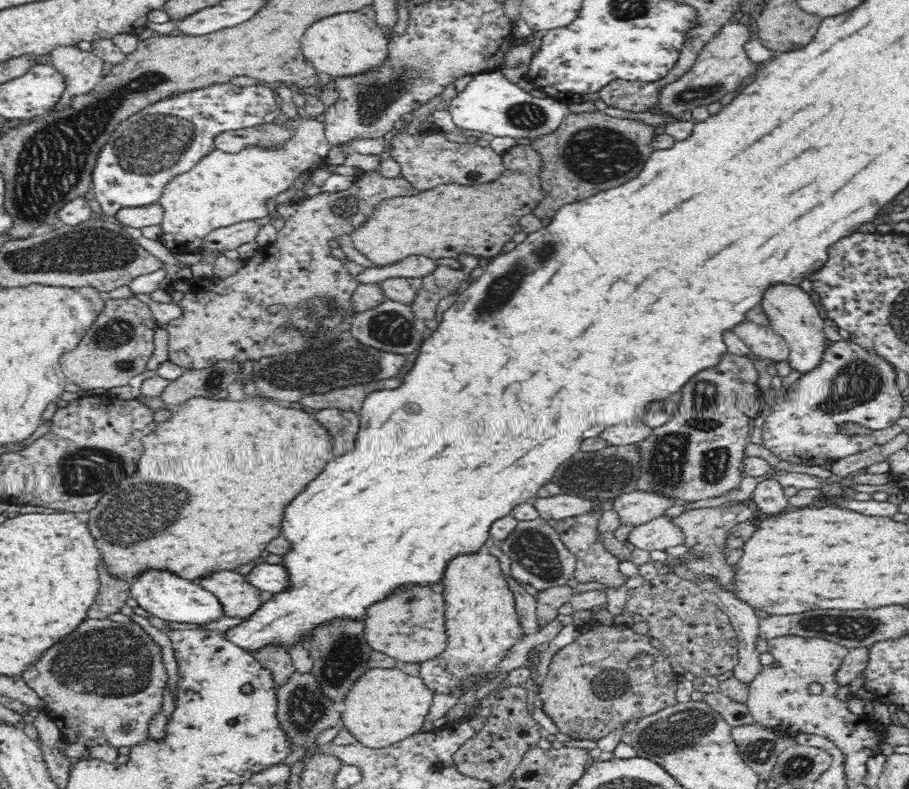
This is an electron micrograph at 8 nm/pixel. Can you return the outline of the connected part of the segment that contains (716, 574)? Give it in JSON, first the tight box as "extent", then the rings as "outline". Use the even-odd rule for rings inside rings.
{"extent":[674,502,752,589],"outline":[[[729,502],[722,503],[719,506],[702,506],[702,508],[692,508],[692,510],[685,510],[679,516],[674,518],[674,523],[684,529],[686,533],[686,544],[692,550],[704,550],[710,553],[710,560],[698,560],[698,562],[686,562],[683,566],[676,567],[674,572],[692,580],[694,573],[710,574],[711,578],[716,578],[722,581],[728,589],[731,588],[730,578],[732,572],[728,572],[728,566],[725,565],[726,554],[721,552],[723,540],[726,538],[727,532],[738,522],[751,520],[752,510],[747,506],[747,502]]]}

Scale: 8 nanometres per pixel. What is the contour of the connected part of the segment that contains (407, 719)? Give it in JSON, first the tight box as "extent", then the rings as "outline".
{"extent":[341,666,434,748],"outline":[[[400,666],[374,668],[364,674],[345,696],[345,710],[341,714],[341,720],[344,728],[352,731],[362,744],[370,748],[382,748],[420,733],[432,708],[434,693],[422,678],[406,674]]]}

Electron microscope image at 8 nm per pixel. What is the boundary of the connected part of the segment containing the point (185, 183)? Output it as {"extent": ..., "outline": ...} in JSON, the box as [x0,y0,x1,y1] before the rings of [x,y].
{"extent":[157,116,332,254],"outline":[[[304,116],[300,123],[293,123],[298,129],[296,136],[280,150],[256,150],[248,148],[240,154],[228,154],[217,149],[204,156],[190,172],[176,176],[168,184],[160,197],[159,205],[163,208],[163,219],[157,240],[168,248],[171,253],[190,252],[190,254],[204,253],[207,237],[217,228],[224,228],[231,224],[245,220],[261,219],[273,210],[274,199],[290,188],[296,178],[303,172],[313,171],[326,163],[327,154],[332,146],[325,136],[326,125],[322,120],[308,119]]]}

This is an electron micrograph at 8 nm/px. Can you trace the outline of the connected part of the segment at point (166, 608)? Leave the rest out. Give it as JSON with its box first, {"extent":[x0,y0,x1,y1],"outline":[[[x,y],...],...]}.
{"extent":[130,572,226,624],"outline":[[[146,572],[130,584],[131,597],[139,606],[153,616],[168,622],[190,622],[194,624],[212,624],[226,618],[224,603],[214,592],[209,592],[197,580],[190,581],[170,572]]]}

